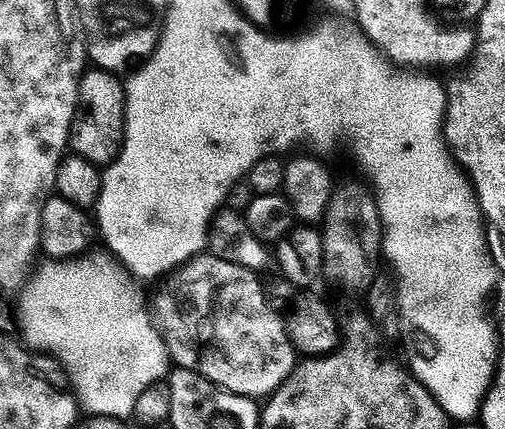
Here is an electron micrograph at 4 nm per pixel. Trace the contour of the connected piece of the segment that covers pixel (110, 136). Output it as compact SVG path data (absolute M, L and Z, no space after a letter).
M89 68L82 73L79 80L79 92L77 93L77 113L73 115L73 126L69 129L69 146L72 153L77 154L81 158L86 158L88 162L94 162L98 168L104 168L116 157L117 153L121 150L121 142L125 138L125 87L122 79L116 74L110 74L108 70L99 70L96 68Z

